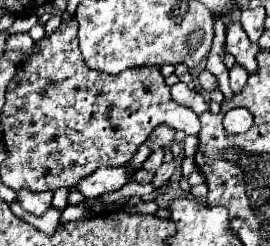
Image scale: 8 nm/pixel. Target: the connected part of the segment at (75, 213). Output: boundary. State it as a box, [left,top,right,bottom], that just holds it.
[60,205,86,223]

